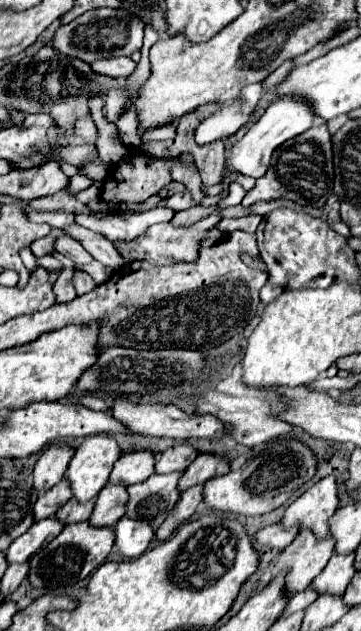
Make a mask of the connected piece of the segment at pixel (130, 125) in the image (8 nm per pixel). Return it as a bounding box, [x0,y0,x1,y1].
[117,109,141,147]

